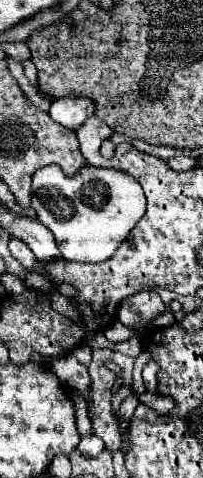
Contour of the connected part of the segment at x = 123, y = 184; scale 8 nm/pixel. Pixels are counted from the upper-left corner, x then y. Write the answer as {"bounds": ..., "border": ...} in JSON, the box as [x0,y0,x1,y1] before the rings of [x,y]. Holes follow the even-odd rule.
{"bounds":[31,164,145,264],"border":[[[85,164],[69,178],[59,166],[43,166],[33,174],[31,208],[37,212],[37,220],[53,232],[65,260],[95,264],[109,259],[127,240],[129,232],[145,214],[145,196],[141,186],[129,174],[121,174],[121,170]],[[55,188],[71,210],[55,210]]]}

